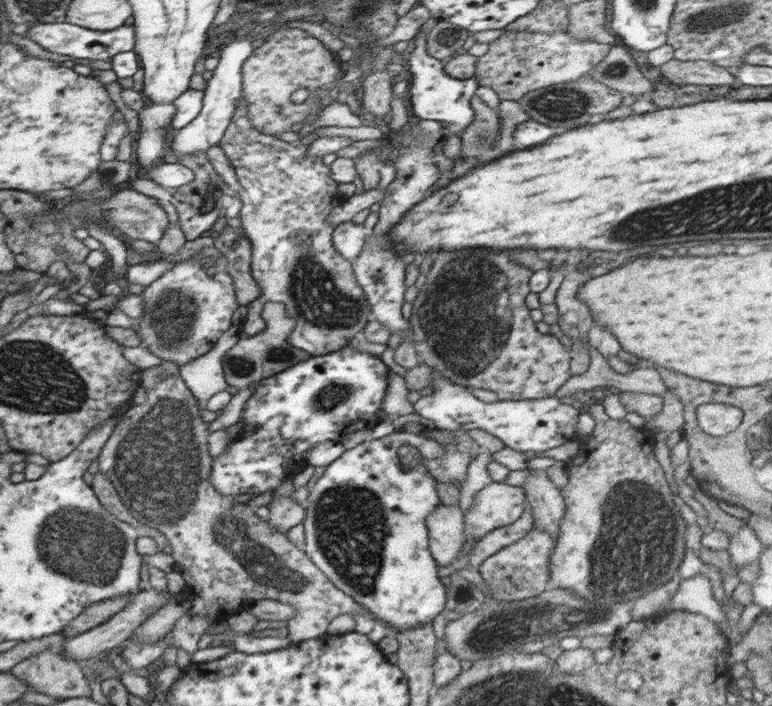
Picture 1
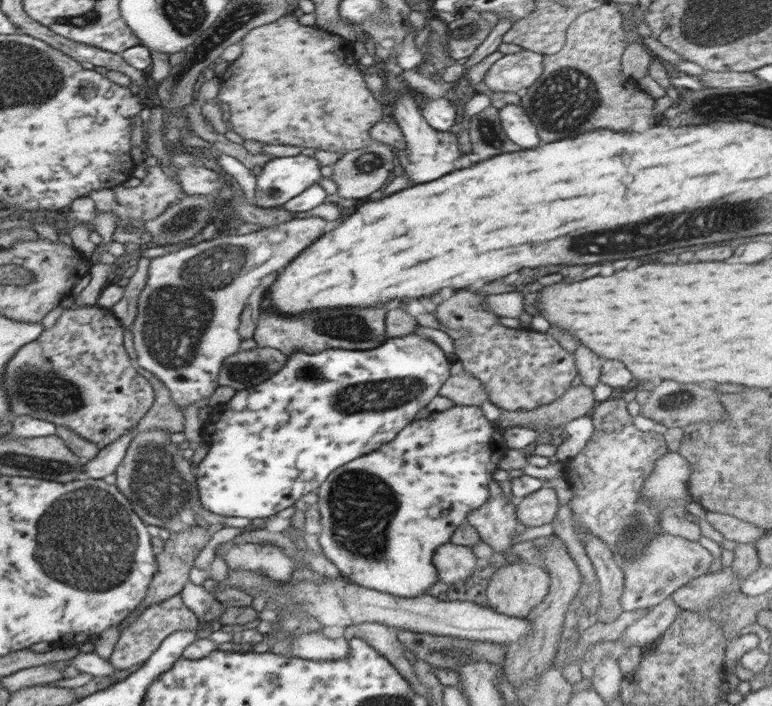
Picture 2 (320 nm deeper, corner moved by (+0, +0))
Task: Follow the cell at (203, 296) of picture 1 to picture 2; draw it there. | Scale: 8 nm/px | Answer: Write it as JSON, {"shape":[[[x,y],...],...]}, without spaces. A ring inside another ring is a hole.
{"shape":[[[324,217],[292,219],[244,236],[220,234],[220,237],[210,241],[151,258],[148,278],[139,296],[137,314],[131,322],[134,348],[138,355],[136,366],[157,376],[170,391],[174,404],[183,412],[197,400],[210,397],[219,386],[217,378],[224,359],[240,350],[240,312],[244,310],[252,290],[258,286],[258,280],[284,268],[324,232]]]}

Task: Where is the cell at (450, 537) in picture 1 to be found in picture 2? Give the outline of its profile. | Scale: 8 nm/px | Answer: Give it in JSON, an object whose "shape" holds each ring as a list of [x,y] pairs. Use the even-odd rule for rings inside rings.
{"shape":[[[449,541],[436,549],[433,563],[438,571],[438,579],[452,585],[473,574],[477,566],[477,557],[472,553],[470,547],[460,546]]]}

